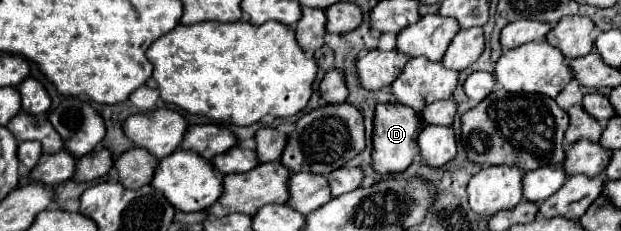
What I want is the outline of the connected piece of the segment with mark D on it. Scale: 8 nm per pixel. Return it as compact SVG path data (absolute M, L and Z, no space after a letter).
M384 103L376 107L374 117L374 151L372 151L372 165L378 173L402 173L414 157L420 153L418 149L418 135L424 129L422 115L414 109L408 109L400 103Z

